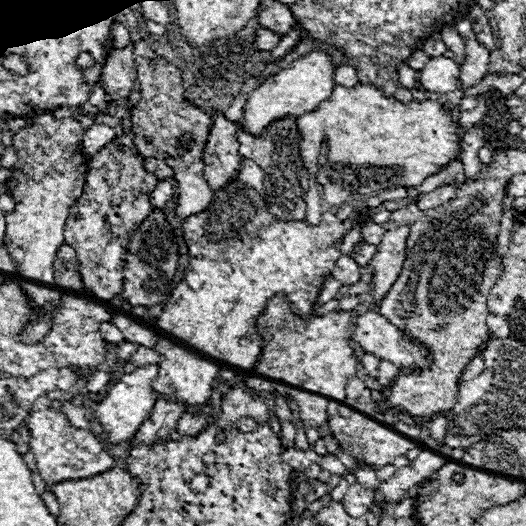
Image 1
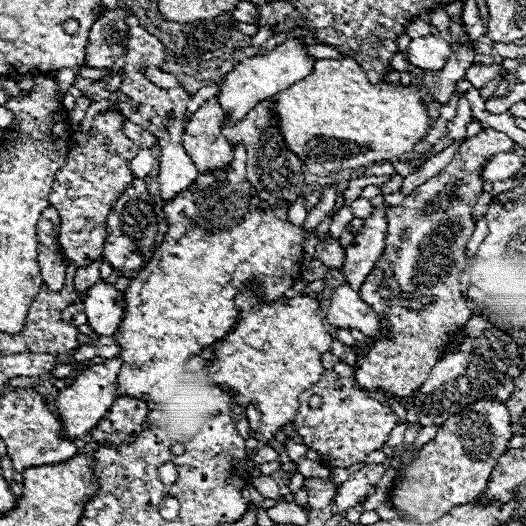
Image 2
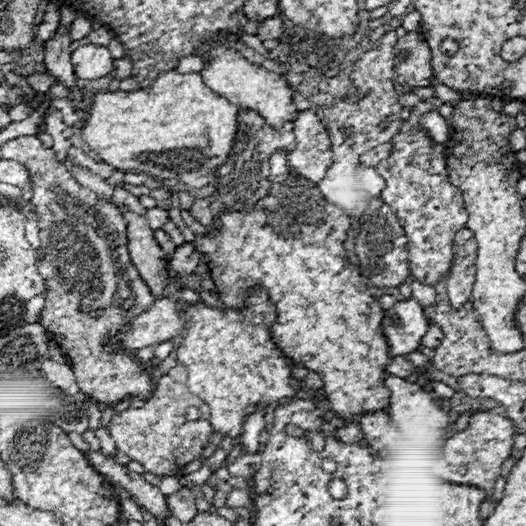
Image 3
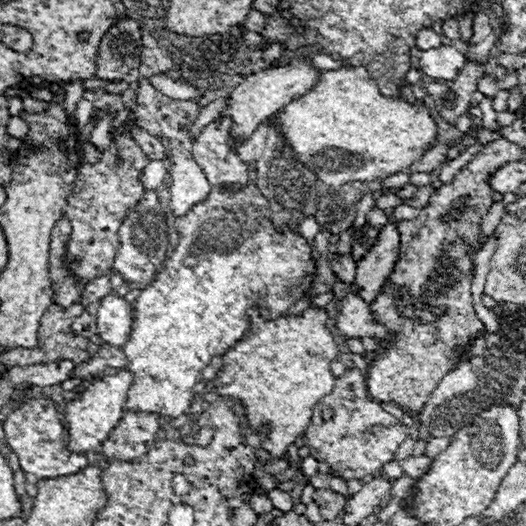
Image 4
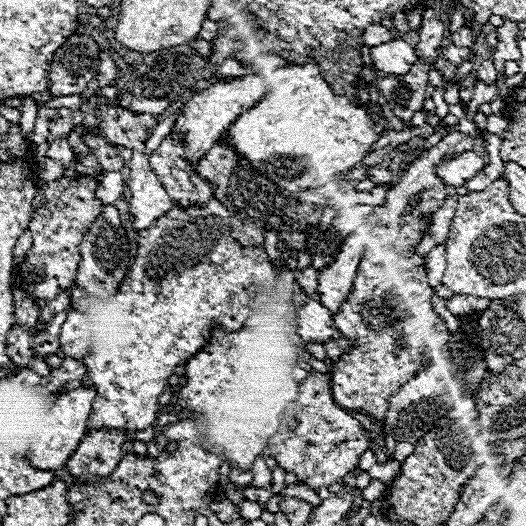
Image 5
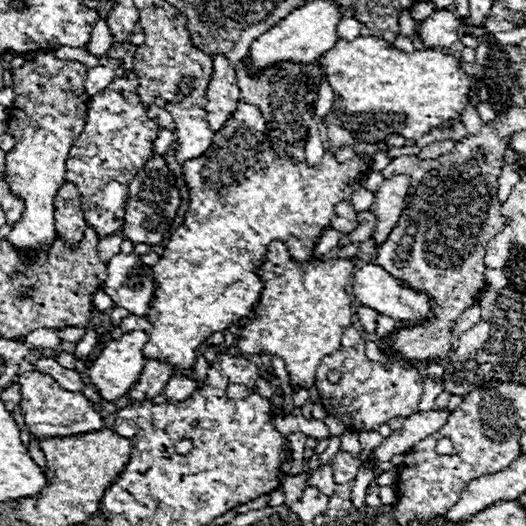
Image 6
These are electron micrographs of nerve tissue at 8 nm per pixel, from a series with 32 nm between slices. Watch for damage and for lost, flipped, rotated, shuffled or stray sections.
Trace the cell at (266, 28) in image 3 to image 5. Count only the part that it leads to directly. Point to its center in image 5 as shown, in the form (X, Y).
(209, 32)

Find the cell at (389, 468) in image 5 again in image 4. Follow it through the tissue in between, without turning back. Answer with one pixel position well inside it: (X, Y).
(415, 466)

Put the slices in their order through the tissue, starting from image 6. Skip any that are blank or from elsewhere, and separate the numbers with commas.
6, 1, 3, 2, 4, 5

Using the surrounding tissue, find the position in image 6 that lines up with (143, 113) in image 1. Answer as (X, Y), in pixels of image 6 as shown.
(144, 58)

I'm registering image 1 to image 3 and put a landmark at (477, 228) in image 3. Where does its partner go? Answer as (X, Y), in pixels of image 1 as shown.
(53, 245)

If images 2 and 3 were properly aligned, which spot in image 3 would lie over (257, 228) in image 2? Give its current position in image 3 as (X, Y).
(257, 242)

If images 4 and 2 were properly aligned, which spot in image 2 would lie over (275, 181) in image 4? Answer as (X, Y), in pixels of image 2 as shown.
(263, 170)

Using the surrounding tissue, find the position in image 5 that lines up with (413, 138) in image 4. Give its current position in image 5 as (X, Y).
(366, 134)

